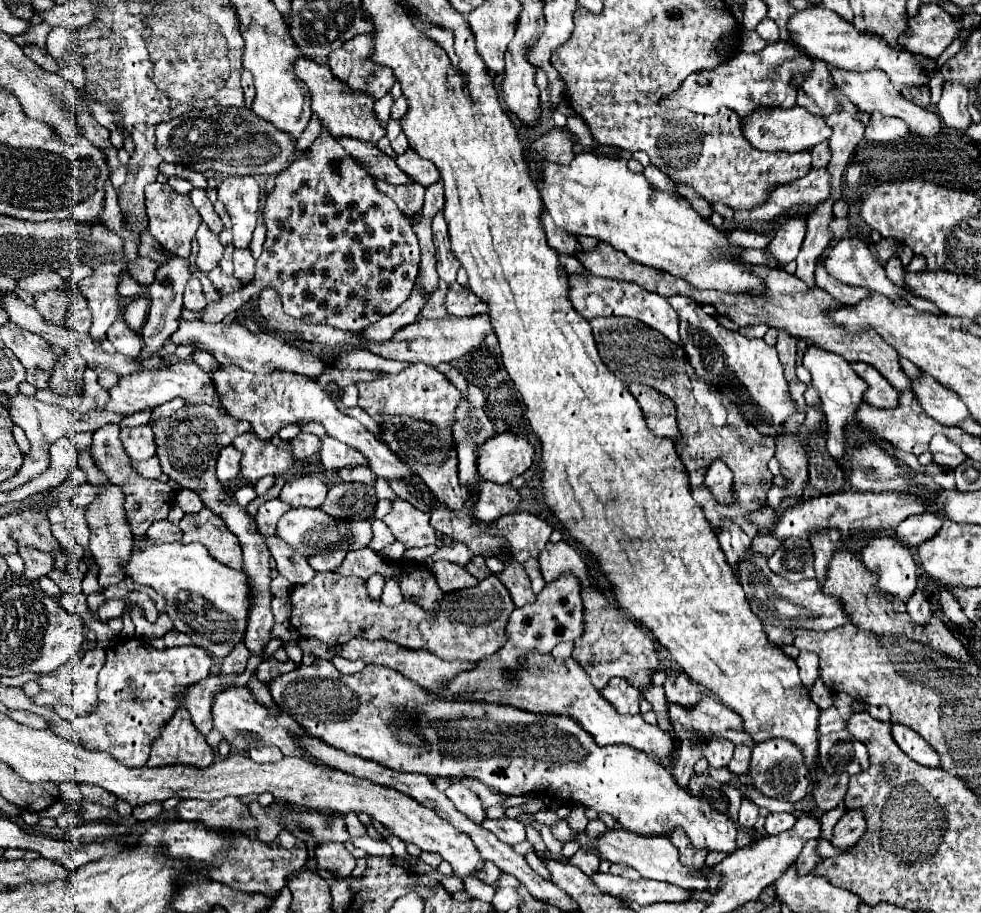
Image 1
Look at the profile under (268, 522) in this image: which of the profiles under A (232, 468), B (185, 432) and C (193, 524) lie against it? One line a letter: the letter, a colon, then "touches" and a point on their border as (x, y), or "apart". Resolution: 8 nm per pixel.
A: apart
B: touches (256, 526)
C: apart

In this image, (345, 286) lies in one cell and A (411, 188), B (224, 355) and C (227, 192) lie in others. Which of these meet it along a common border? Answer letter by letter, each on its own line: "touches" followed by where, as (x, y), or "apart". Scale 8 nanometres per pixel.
A: touches (391, 199)
B: touches (209, 322)
C: touches (260, 207)

